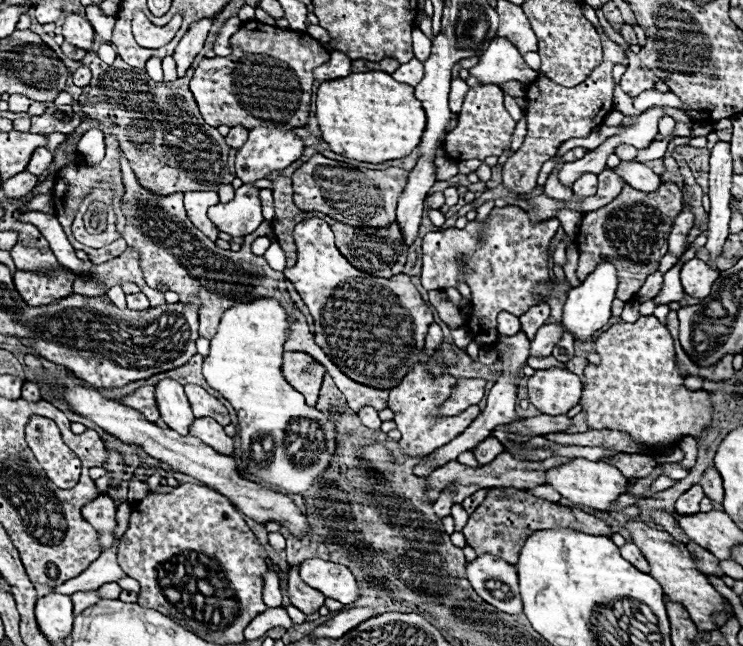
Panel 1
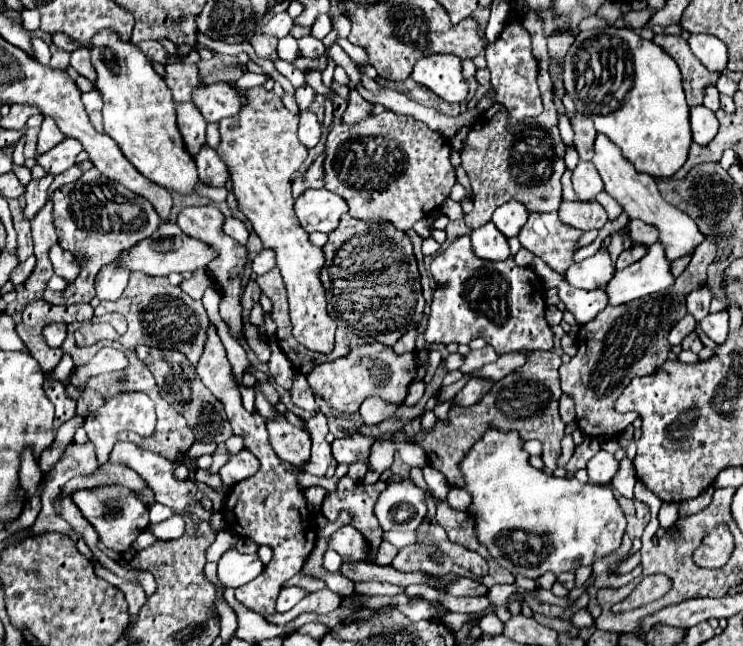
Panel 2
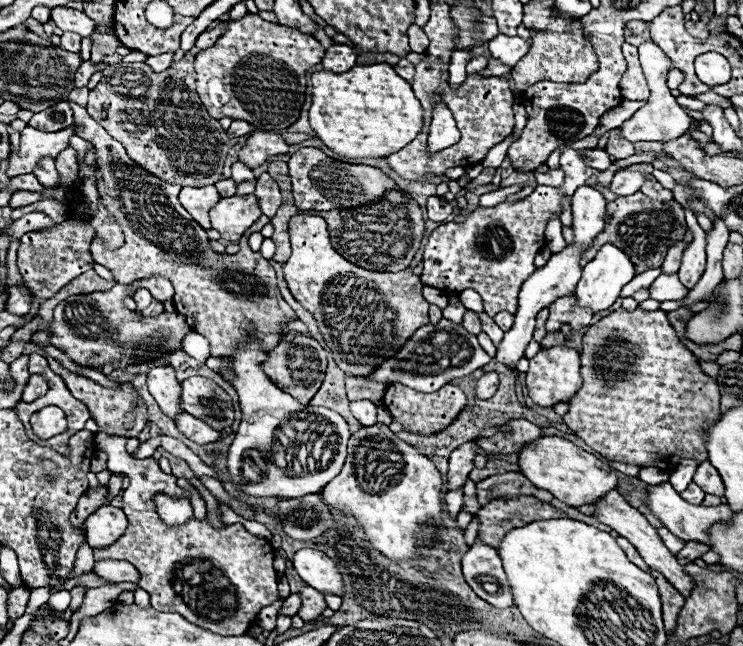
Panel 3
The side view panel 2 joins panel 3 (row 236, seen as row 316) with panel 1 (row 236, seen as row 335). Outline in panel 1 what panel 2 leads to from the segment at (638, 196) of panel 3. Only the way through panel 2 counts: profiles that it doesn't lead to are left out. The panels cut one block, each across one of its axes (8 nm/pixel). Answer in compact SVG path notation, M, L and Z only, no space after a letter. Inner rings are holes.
M664 182L656 192L638 192L634 188L626 188L614 198L610 204L584 214L580 236L576 236L576 244L580 250L578 262L578 278L584 280L598 260L608 258L618 264L622 292L620 296L628 302L644 284L646 276L658 270L660 258L668 252L668 234L672 230L674 218L684 208L684 194L676 184Z

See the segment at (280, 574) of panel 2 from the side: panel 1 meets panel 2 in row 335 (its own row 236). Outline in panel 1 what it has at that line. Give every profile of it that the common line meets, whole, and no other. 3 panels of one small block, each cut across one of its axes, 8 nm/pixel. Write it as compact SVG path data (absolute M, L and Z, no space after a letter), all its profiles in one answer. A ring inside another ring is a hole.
M208 190L208 192L186 192L184 194L184 206L188 212L188 218L192 220L194 226L198 226L210 240L218 240L218 228L208 220L206 210L214 204L218 204L218 194Z

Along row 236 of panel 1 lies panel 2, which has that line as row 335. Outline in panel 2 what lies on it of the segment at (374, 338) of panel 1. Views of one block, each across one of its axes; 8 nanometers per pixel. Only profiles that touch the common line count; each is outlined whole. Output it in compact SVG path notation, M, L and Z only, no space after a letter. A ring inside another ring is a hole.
M262 86L238 92L246 94L248 104L236 116L218 122L220 146L216 152L230 170L232 190L240 212L252 224L262 246L276 254L276 266L284 278L290 302L294 338L314 352L328 354L334 348L336 322L328 316L324 286L320 282L324 252L308 240L308 232L300 226L290 192L290 178L308 156L308 148L300 144L296 136L298 114L288 112L276 94Z

